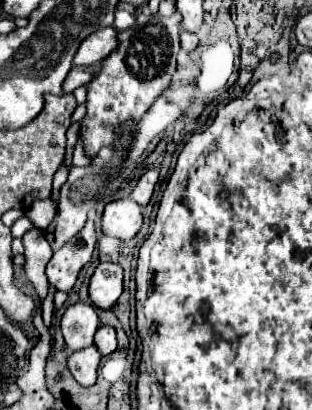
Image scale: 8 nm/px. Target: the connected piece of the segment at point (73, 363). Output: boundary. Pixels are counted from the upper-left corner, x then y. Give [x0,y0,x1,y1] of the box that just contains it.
[67,345,101,387]

